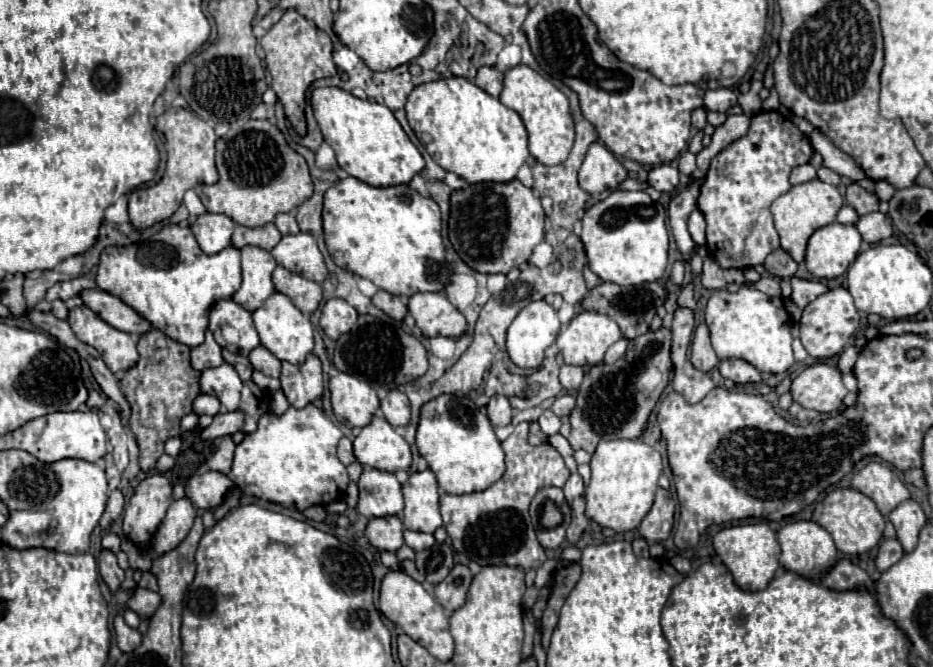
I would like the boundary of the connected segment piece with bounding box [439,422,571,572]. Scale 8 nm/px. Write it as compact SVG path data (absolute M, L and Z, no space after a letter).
M521 422L515 426L513 434L501 442L505 452L505 474L493 486L483 492L461 496L441 494L439 510L455 550L481 566L521 566L527 572L537 570L547 560L543 546L535 538L527 512L529 502L543 486L563 486L571 472L567 470L561 454L549 442L531 446L527 436L529 422Z

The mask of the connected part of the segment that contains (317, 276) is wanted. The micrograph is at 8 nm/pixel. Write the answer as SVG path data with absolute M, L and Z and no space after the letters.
M299 232L295 236L283 236L281 242L271 250L271 254L279 266L307 280L321 284L327 276L327 268L317 248L317 242L307 232Z

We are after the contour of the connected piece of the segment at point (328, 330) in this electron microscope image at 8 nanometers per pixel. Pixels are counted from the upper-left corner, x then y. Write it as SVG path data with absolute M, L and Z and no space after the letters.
M341 298L327 300L319 318L319 326L331 340L337 340L341 334L349 332L355 322L357 322L357 310L353 310L353 306L349 306Z

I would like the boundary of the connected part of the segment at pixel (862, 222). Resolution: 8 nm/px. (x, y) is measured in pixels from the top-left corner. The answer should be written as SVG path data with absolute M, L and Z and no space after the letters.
M871 212L867 216L861 216L857 222L857 230L861 232L861 236L867 244L873 244L873 242L879 242L879 240L893 236L891 218L881 212Z

